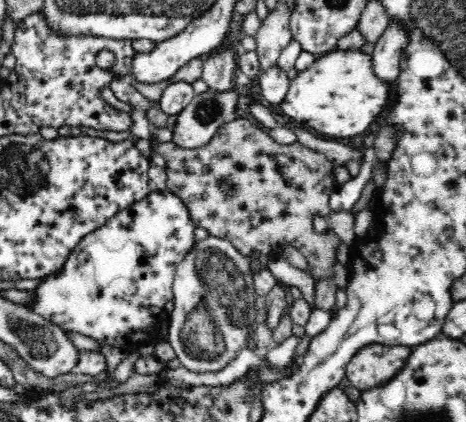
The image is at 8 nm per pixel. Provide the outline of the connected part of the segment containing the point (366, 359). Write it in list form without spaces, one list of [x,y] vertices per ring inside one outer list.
[[[366,345],[351,358],[345,376],[361,392],[374,390],[402,370],[410,352],[412,347],[402,345]]]

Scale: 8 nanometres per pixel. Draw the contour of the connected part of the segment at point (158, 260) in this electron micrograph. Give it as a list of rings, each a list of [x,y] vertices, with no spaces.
[[[164,189],[161,192],[153,192],[131,204],[128,208],[122,209],[116,216],[113,216],[105,226],[98,228],[97,231],[91,232],[88,236],[85,236],[76,247],[73,248],[70,256],[66,259],[62,270],[54,275],[48,276],[42,279],[42,282],[32,292],[33,299],[30,303],[26,303],[28,309],[40,313],[46,320],[61,326],[64,331],[79,332],[84,336],[90,336],[94,340],[98,341],[101,345],[112,345],[118,347],[121,350],[127,350],[135,347],[141,342],[141,340],[152,334],[152,330],[155,330],[158,316],[164,311],[164,306],[169,300],[173,300],[173,282],[174,274],[176,274],[176,268],[178,264],[184,260],[184,257],[190,252],[191,248],[194,248],[194,223],[190,221],[190,211],[186,207],[186,203],[180,199],[180,197],[174,195],[172,191]]]

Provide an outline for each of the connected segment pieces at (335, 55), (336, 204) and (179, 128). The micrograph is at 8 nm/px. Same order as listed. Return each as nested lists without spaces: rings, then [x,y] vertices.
[[[360,49],[346,50],[346,52],[336,50],[318,56],[306,70],[298,71],[296,78],[290,81],[286,96],[279,105],[284,114],[297,126],[312,128],[323,136],[346,141],[351,136],[365,132],[369,126],[372,126],[372,122],[376,122],[382,116],[382,112],[390,108],[390,96],[392,96],[392,82],[384,81],[374,73],[372,55]]]
[[[374,147],[363,149],[358,176],[344,184],[338,185],[338,189],[329,198],[329,205],[333,212],[342,212],[345,209],[349,210],[358,202],[360,192],[362,192],[362,189],[364,189],[367,182],[373,176],[372,164],[375,158],[376,150]]]
[[[235,87],[228,92],[216,92],[211,88],[201,94],[194,94],[192,102],[185,106],[177,115],[173,126],[172,141],[182,148],[200,148],[208,144],[224,123],[237,118],[240,112],[238,107],[239,93]]]

